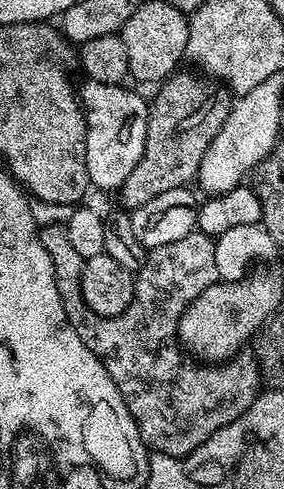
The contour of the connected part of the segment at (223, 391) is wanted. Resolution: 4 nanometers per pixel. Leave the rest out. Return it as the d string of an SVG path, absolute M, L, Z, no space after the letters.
M62 222L51 223L48 227L40 226L39 240L41 245L45 245L45 253L49 253L49 261L53 261L53 277L57 281L57 293L61 293L61 305L65 305L65 317L69 325L73 325L77 337L85 341L85 349L89 349L89 353L96 355L101 365L105 365L105 373L113 377L113 385L117 385L129 413L135 419L141 441L147 446L148 452L176 457L193 453L193 449L209 441L217 429L237 421L237 417L241 417L241 413L253 405L255 398L261 394L259 360L255 358L254 350L241 350L226 363L200 365L179 346L179 322L185 309L189 309L192 301L202 291L209 289L209 285L220 282L215 239L212 236L196 229L181 237L181 241L150 248L147 263L135 275L133 301L129 309L117 317L101 317L93 313L89 305L85 305L79 280L85 261L71 244L69 233Z

